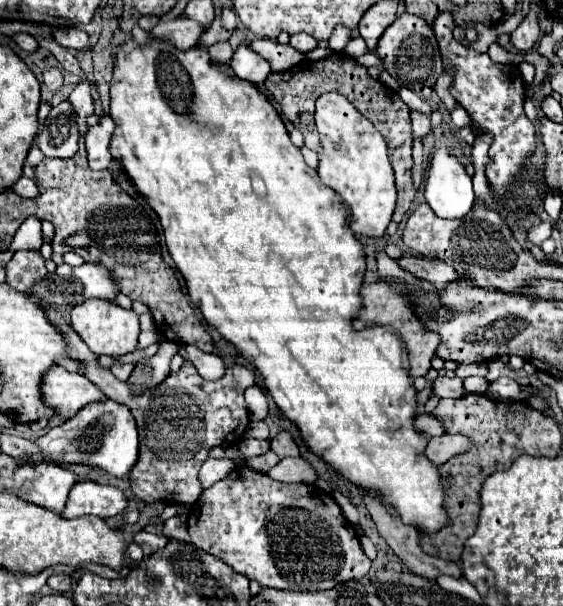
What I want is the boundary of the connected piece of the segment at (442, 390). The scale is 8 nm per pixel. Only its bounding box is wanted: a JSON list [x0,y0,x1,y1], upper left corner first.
[433,377,463,399]

